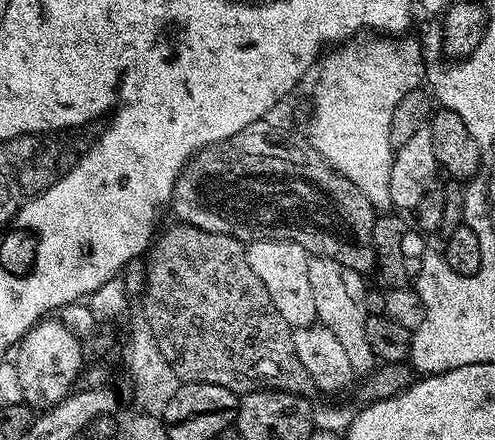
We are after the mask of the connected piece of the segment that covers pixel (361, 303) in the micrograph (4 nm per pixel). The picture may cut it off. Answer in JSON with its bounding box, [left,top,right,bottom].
[309,257,378,377]

